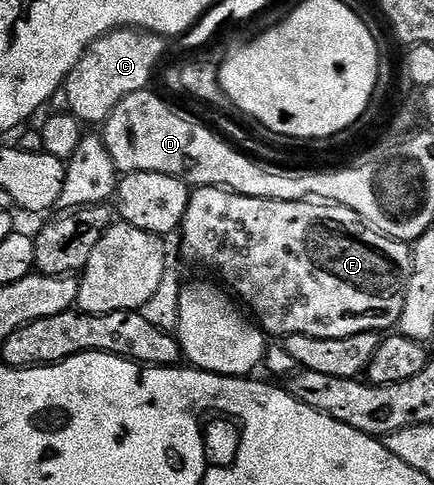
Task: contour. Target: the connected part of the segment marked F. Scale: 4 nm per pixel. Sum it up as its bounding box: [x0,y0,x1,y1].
[181,185,411,339]

